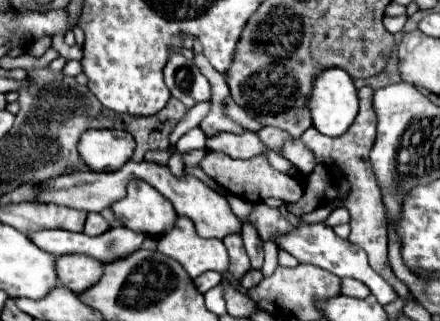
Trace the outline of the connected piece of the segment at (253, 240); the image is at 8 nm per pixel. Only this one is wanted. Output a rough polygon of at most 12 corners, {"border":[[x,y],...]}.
{"border":[[251,222],[243,224],[243,242],[251,268],[263,266],[263,240]]}

